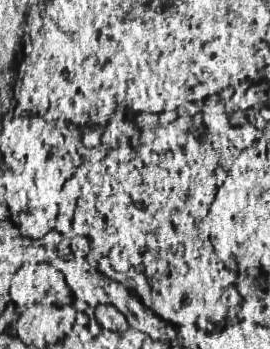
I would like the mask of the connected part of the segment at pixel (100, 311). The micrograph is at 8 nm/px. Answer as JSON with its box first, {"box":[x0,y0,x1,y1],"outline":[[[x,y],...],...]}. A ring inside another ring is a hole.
{"box":[94,304,128,330],"outline":[[[100,304],[100,306],[96,306],[96,314],[94,314],[94,316],[102,322],[102,326],[112,328],[112,330],[122,330],[122,328],[128,326],[126,316],[124,316],[122,312],[118,312],[118,310],[116,310],[114,306],[110,306],[110,304]]]}

